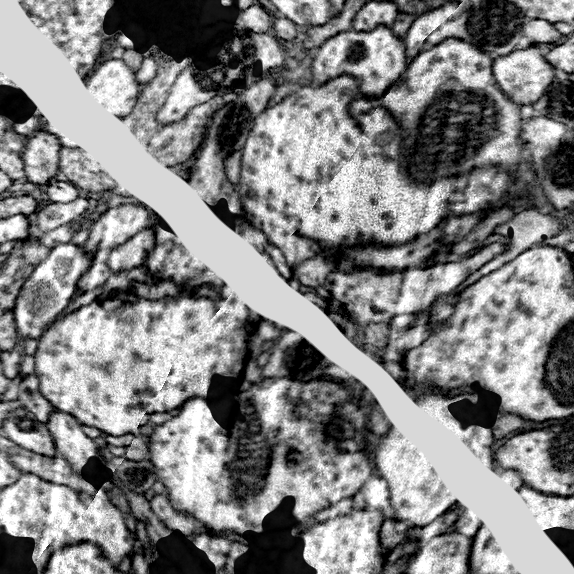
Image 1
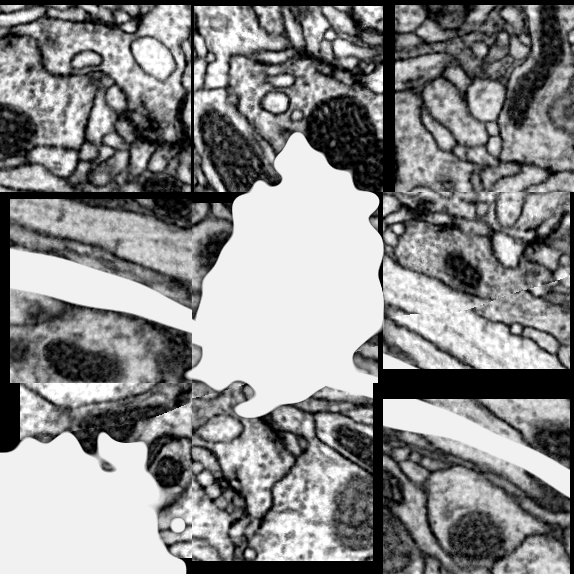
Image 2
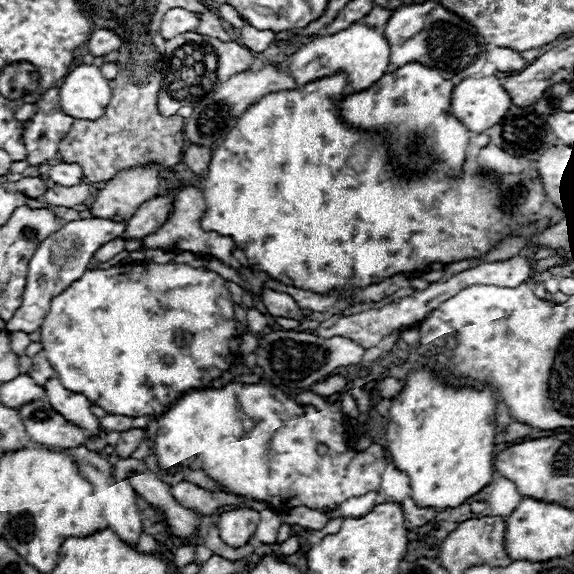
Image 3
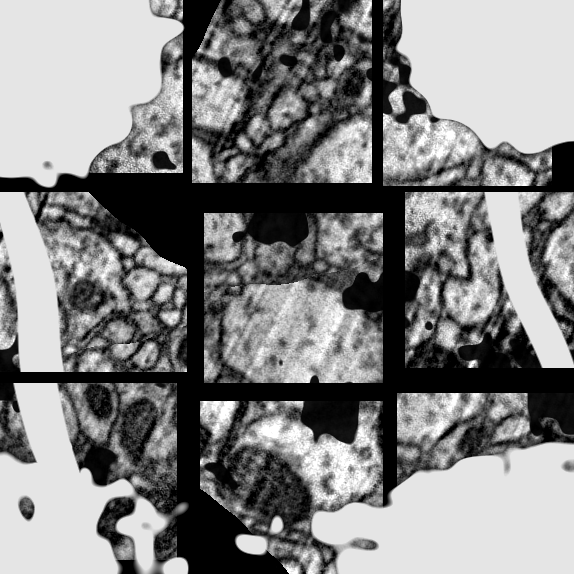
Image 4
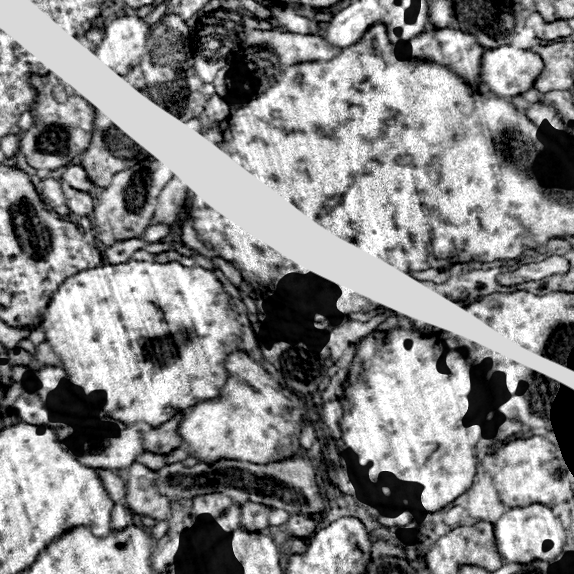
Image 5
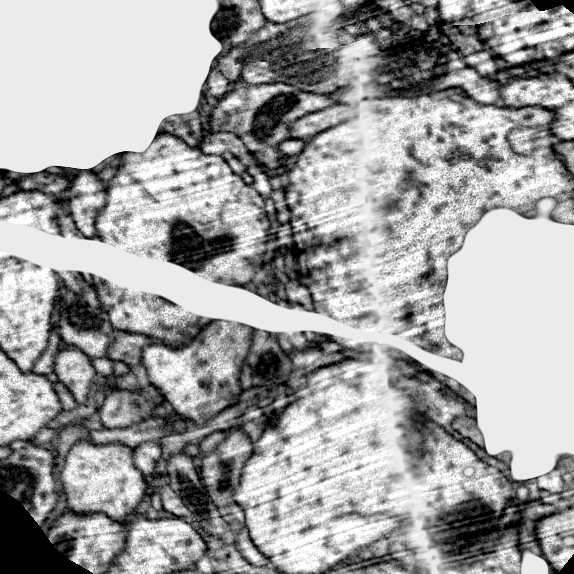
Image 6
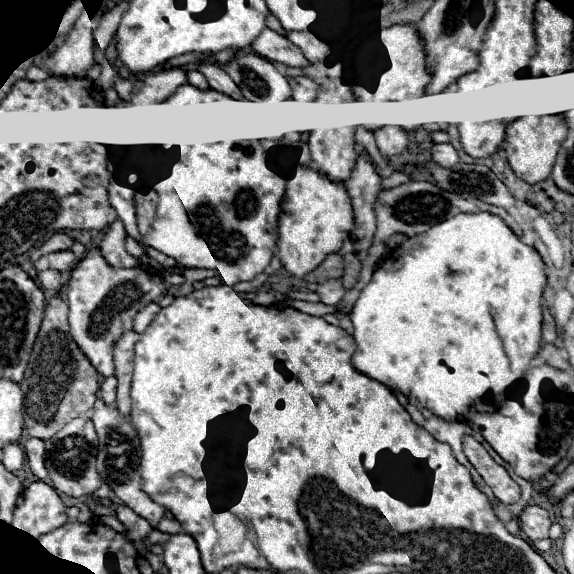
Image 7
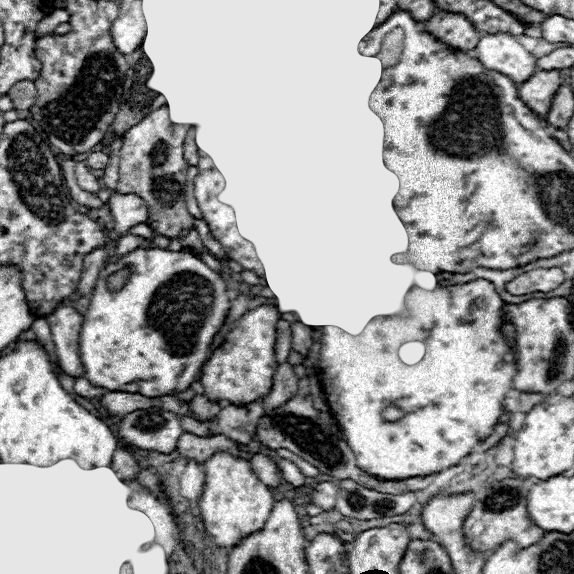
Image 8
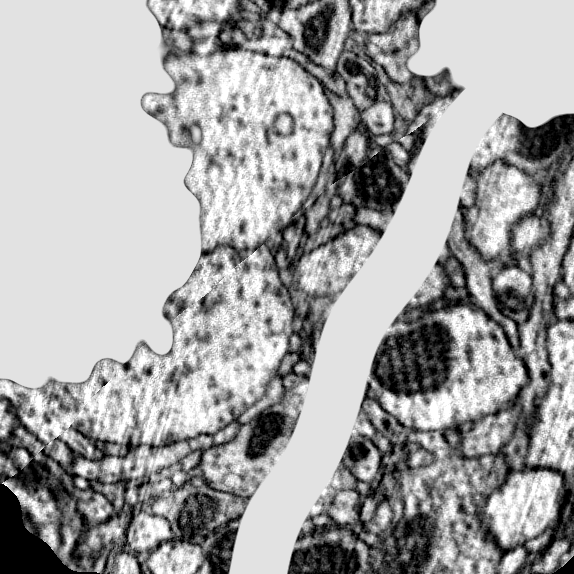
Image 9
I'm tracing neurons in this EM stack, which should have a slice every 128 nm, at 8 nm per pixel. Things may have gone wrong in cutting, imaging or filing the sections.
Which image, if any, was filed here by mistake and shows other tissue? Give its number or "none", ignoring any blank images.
2

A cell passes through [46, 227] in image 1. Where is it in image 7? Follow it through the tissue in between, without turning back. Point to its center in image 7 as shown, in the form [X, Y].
[60, 260]

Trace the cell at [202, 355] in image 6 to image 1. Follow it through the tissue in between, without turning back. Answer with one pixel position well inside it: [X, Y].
[242, 483]

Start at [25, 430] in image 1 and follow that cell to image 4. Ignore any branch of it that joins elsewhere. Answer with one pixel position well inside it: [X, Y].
[465, 438]

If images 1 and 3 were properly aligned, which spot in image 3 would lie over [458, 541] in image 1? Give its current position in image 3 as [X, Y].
[485, 531]

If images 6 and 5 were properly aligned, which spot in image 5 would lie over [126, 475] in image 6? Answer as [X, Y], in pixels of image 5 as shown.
[254, 533]

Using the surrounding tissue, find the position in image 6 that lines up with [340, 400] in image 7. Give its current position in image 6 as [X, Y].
[404, 290]

